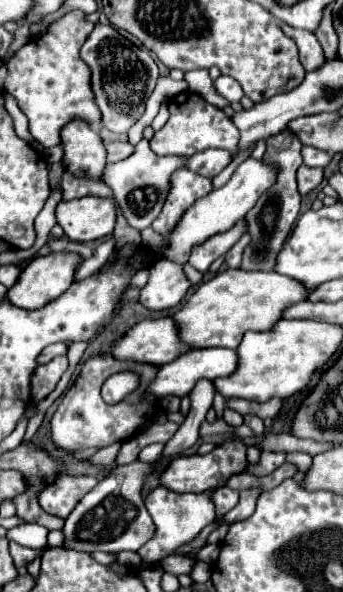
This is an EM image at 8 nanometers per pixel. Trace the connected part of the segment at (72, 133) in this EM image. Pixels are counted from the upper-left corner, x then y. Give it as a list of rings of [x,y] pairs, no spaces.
[[[71,120],[63,126],[61,146],[65,150],[63,166],[75,176],[101,178],[105,168],[105,144],[85,120]]]

